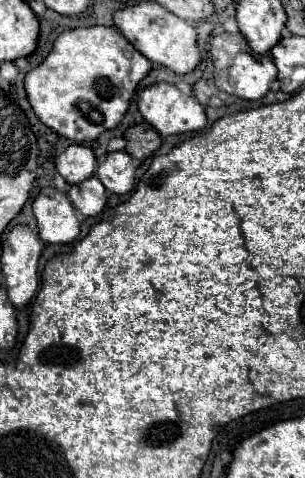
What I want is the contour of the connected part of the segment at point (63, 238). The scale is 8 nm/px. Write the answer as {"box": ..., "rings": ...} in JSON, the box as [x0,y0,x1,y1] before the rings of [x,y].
{"box":[32,188,80,244],"rings":[[[44,188],[32,204],[40,240],[46,244],[70,244],[80,234],[76,210],[66,194],[56,188]]]}

